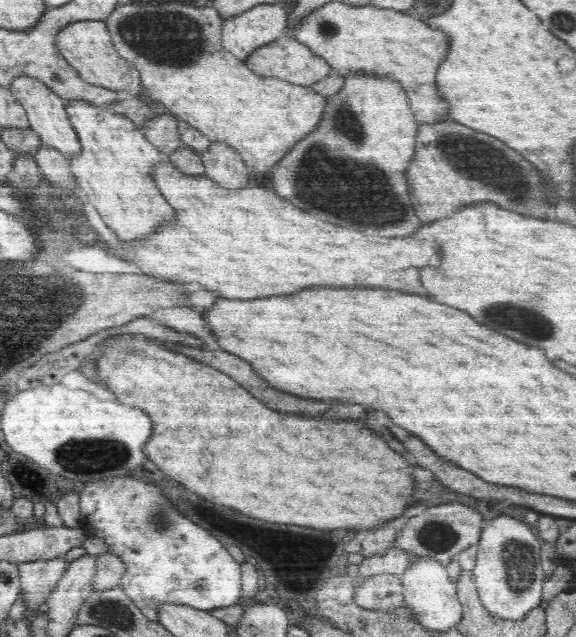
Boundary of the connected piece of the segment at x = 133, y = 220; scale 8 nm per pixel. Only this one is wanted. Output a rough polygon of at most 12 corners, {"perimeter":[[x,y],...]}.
{"perimeter":[[80,99],[67,159],[122,240],[174,220],[150,172],[165,157],[124,115]]}

